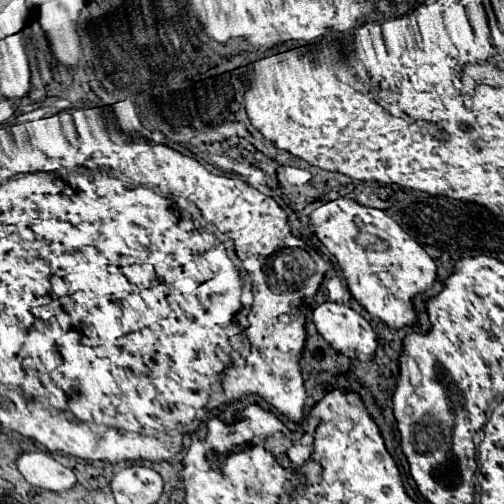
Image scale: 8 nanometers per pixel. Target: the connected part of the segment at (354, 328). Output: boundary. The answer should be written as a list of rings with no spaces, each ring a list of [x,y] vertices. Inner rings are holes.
[[[324,301],[312,311],[318,333],[350,359],[368,361],[376,351],[376,333],[370,323],[352,307],[336,301]]]

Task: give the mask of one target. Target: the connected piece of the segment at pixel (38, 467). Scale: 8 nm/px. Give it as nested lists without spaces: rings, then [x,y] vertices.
[[[44,451],[20,453],[14,459],[14,463],[28,483],[42,489],[66,491],[66,489],[72,489],[76,483],[74,473],[62,463],[58,463],[56,459],[52,459],[50,453],[44,453]]]

